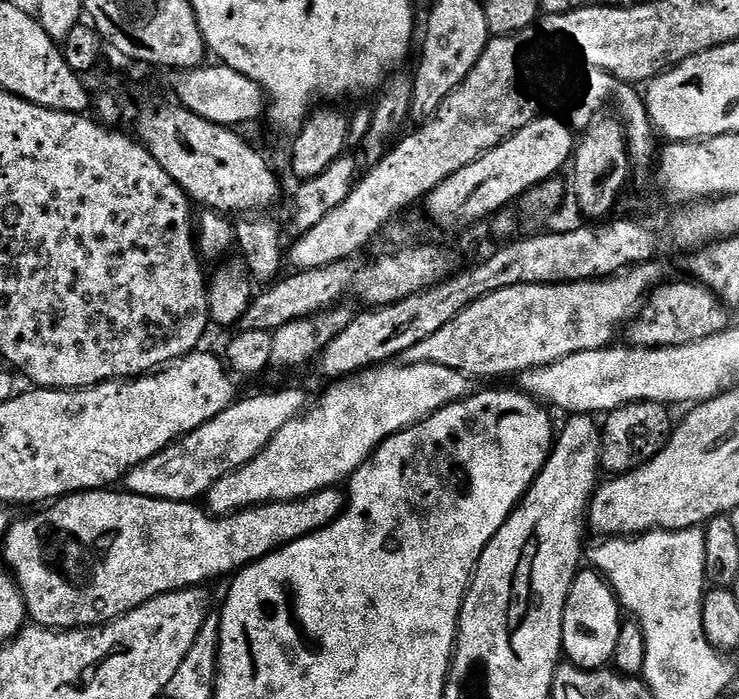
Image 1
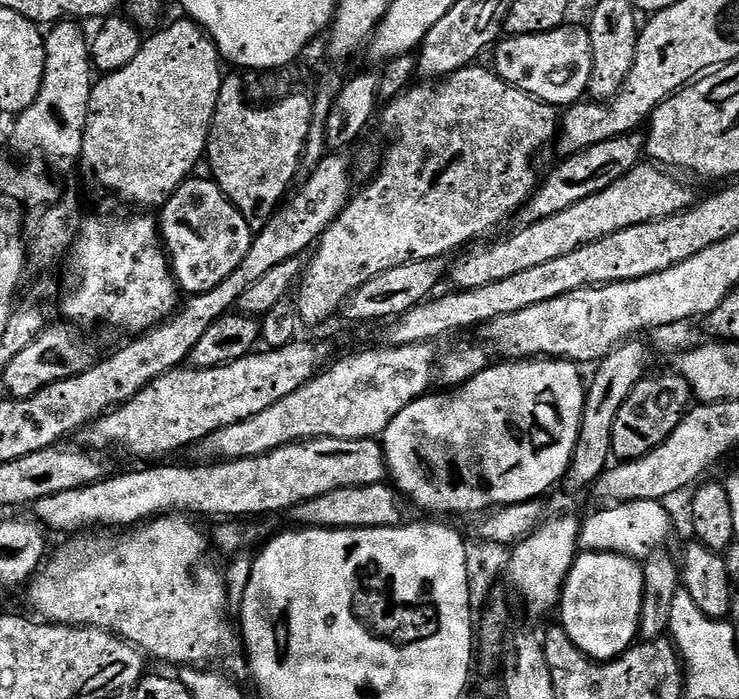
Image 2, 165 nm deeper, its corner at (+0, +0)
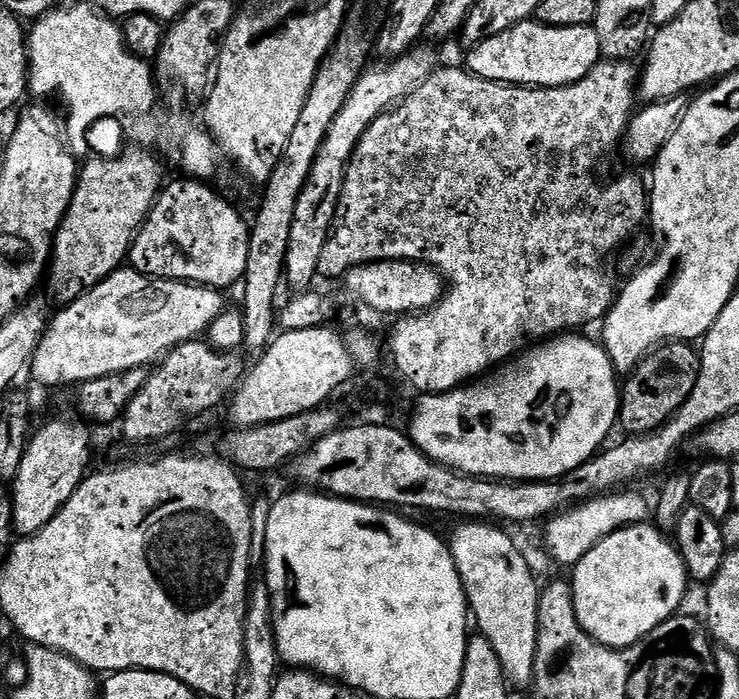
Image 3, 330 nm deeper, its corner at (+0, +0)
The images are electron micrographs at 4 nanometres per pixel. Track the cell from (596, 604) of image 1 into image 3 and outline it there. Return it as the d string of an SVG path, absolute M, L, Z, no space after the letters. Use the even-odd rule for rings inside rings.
M652 522L632 524L628 528L620 528L614 534L610 534L606 539L600 540L598 546L594 546L594 550L590 550L590 554L586 554L586 558L582 558L571 569L572 576L570 575L570 583L572 585L572 597L574 598L576 617L582 626L582 630L586 630L586 634L590 634L598 643L605 644L607 648L628 648L634 642L641 640L646 634L650 634L650 630L654 630L659 624L666 622L671 616L677 615L681 611L680 603L683 602L684 595L688 592L690 577L686 566L682 562L680 552L676 549L675 543L669 537L667 540L664 536L667 535Z

